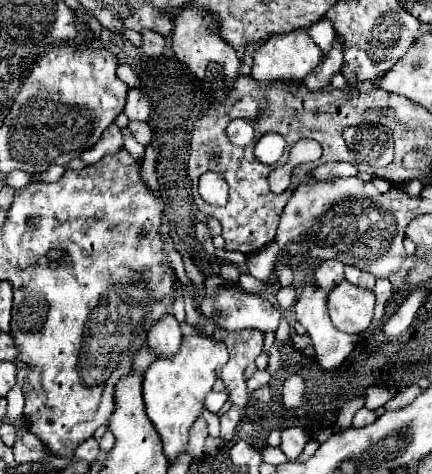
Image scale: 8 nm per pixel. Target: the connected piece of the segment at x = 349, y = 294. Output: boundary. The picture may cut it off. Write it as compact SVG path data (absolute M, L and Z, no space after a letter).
M342 281L328 293L328 313L336 329L360 335L372 321L374 293Z

